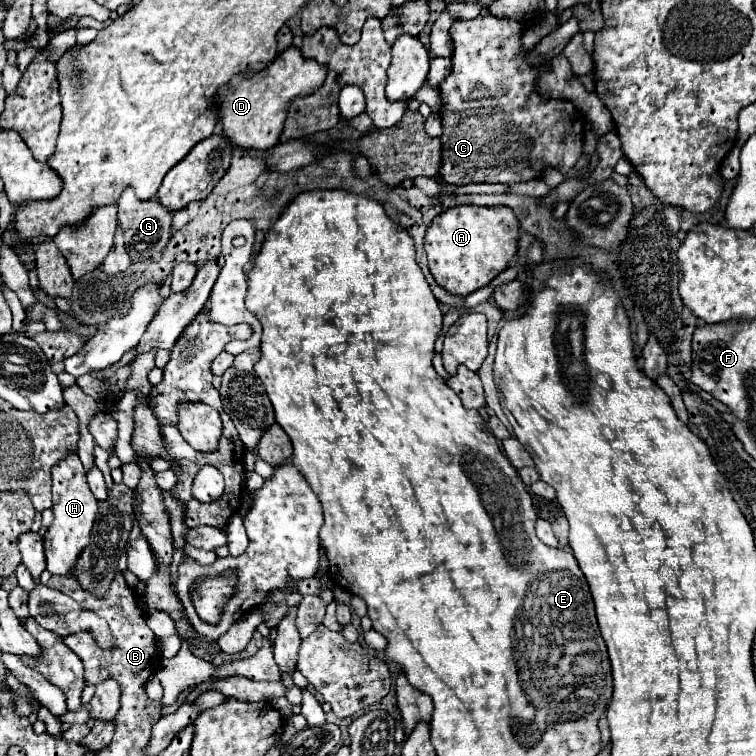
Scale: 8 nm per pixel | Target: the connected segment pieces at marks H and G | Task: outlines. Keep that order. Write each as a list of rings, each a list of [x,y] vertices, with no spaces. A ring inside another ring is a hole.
[[[70,450],[66,458],[62,458],[52,468],[52,514],[54,522],[44,534],[44,552],[48,560],[48,572],[50,574],[72,574],[72,566],[82,552],[82,548],[90,542],[92,524],[98,514],[98,500],[90,492],[86,478],[86,470],[76,454],[76,450]]]
[[[126,186],[120,200],[118,200],[118,222],[124,228],[124,240],[128,246],[128,254],[134,262],[144,262],[150,260],[154,254],[158,254],[166,242],[172,236],[172,212],[164,206],[160,206],[160,202],[156,202],[156,198],[150,200],[138,200],[132,186]]]

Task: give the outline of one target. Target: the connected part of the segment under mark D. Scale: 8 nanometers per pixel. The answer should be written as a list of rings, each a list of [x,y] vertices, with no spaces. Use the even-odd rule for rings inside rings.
[[[288,46],[264,70],[254,74],[240,74],[228,88],[220,90],[220,124],[222,132],[242,148],[268,150],[278,144],[286,112],[294,98],[308,96],[324,84],[328,66],[314,58],[304,58],[296,46]]]

